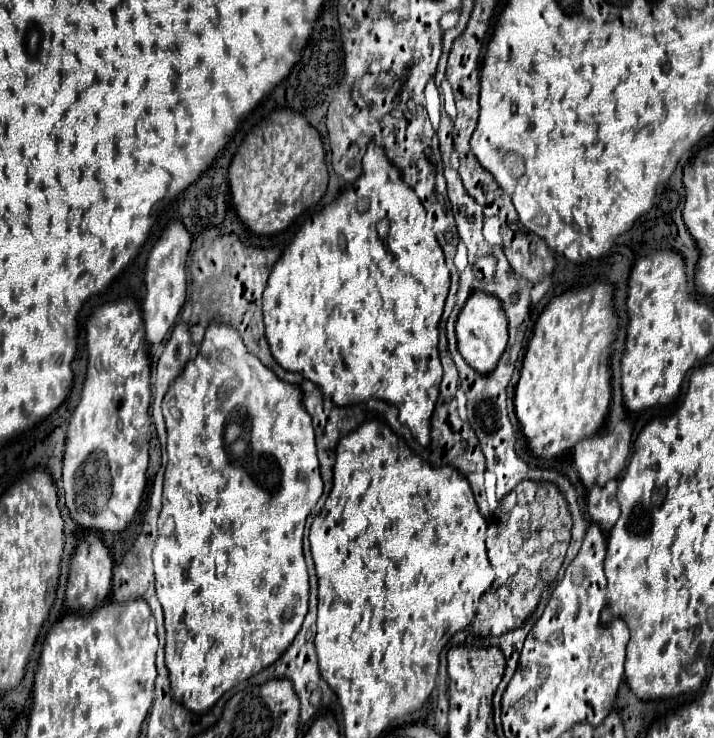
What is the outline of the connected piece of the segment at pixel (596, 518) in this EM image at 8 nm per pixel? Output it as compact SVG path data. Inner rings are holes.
M611 480L605 486L593 486L587 498L591 520L599 524L605 532L609 532L619 518L619 502L615 490L617 490L617 482Z

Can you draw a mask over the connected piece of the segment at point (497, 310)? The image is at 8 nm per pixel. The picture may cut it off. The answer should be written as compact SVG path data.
M473 292L457 318L457 344L465 362L469 362L469 366L473 366L479 374L489 374L489 370L497 366L501 354L505 352L507 334L509 334L509 322L505 318L501 302L491 294Z

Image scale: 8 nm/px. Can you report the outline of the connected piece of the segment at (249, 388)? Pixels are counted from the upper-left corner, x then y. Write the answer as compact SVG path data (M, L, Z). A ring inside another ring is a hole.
M221 320L209 322L205 338L199 346L199 352L193 360L185 364L181 374L169 386L163 398L163 416L167 424L167 470L163 484L163 510L159 516L159 532L153 550L155 564L155 586L157 598L165 612L165 628L167 628L167 646L165 646L165 664L169 670L173 698L179 700L191 712L209 710L227 690L235 684L247 680L257 674L265 666L273 664L293 642L297 636L303 618L307 614L309 602L309 576L303 560L303 530L305 520L311 514L313 506L317 506L319 496L323 494L323 480L319 474L317 450L315 450L315 432L311 424L311 416L301 402L301 390L297 386L289 386L287 382L273 376L269 368L265 368L241 342L241 336L233 326Z

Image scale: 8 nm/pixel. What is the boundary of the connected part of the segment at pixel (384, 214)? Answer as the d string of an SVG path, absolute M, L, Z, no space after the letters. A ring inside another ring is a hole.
M373 142L367 146L365 158L363 158L363 174L361 178L357 178L357 182L353 182L353 186L347 186L333 202L329 202L321 212L317 212L311 218L311 224L303 224L299 228L299 232L293 236L293 240L289 242L289 246L283 250L283 254L279 256L279 260L273 264L271 276L267 280L267 288L263 292L263 318L265 318L265 336L271 348L271 354L275 358L275 362L291 372L301 372L305 378L313 380L315 384L321 386L325 398L331 398L335 404L345 406L345 404L355 404L355 402L365 402L369 398L381 398L387 400L389 404L397 406L399 410L399 422L405 424L413 438L427 446L429 444L429 418L433 414L435 408L435 400L437 400L437 392L439 392L439 382L443 376L441 370L441 362L439 362L439 320L443 314L443 306L445 306L445 298L449 292L449 268L445 264L445 256L443 250L437 242L437 236L433 230L427 228L425 224L425 208L419 202L419 198L415 196L415 192L405 184L401 172L397 166L393 166L387 156L385 150L375 146ZM359 202L367 202L367 210L361 212ZM387 218L389 220L389 232L385 238L379 238L377 234L377 222Z

